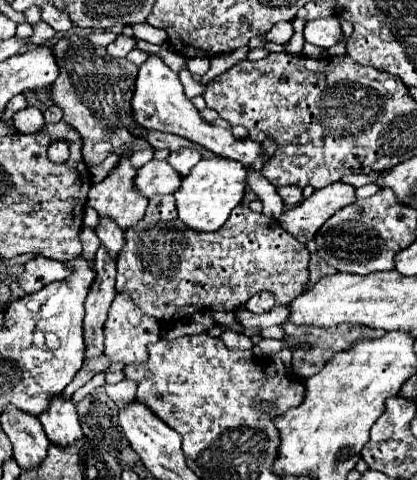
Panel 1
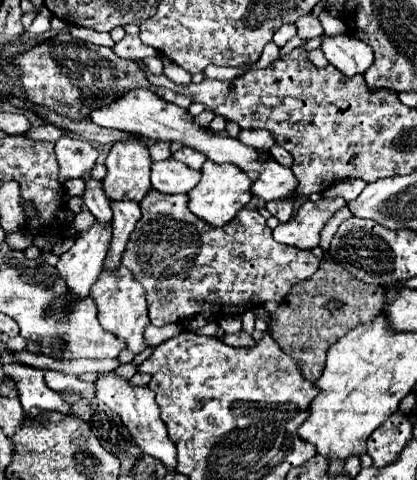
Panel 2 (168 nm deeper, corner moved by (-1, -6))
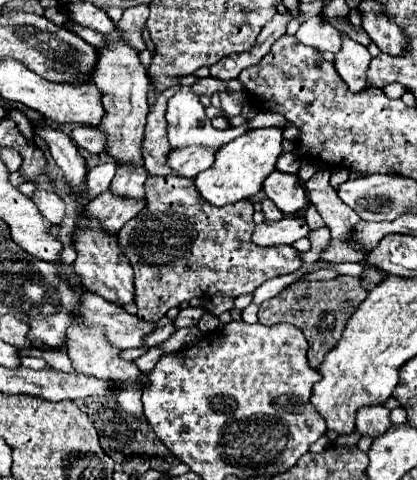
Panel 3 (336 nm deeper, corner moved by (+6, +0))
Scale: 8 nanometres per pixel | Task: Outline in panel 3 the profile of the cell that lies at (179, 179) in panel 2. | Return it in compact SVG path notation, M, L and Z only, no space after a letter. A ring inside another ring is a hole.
M188 146L184 150L170 150L166 166L184 178L194 178L198 172L206 170L214 162L216 150L204 150L202 146Z

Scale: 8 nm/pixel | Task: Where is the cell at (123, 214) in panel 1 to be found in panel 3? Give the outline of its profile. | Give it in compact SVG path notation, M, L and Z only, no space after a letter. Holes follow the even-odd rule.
M116 30L106 36L108 48L100 50L100 62L94 70L94 82L104 94L106 116L98 126L100 132L106 134L106 154L116 160L118 166L138 168L144 166L142 158L142 142L144 142L144 126L148 114L148 72L138 60L138 52L118 40Z

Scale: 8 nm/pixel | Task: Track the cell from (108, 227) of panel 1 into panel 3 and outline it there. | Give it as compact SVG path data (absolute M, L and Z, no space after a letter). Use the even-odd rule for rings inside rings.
M38 128L38 134L46 140L50 146L50 154L64 172L64 178L70 188L78 188L86 180L86 158L82 156L80 148L72 142L70 136L62 134L60 130L54 128Z

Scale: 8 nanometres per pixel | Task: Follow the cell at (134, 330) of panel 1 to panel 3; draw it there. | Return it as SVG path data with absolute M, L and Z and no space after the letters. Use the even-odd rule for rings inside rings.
M94 222L82 224L86 230L76 236L76 250L78 258L74 262L76 274L82 278L82 284L100 294L106 302L112 302L120 308L134 302L134 280L132 280L132 266L128 264L128 258L124 258L124 252L118 248L116 236L104 234Z

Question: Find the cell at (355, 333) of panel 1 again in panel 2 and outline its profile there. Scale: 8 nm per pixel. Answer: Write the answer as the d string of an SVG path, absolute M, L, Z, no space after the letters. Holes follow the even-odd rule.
M323 258L319 270L311 278L295 284L295 288L291 288L291 292L281 300L277 310L271 312L271 336L285 354L299 362L303 376L311 382L317 382L323 374L327 348L331 348L331 344L335 344L351 328L371 322L379 308L383 308L383 296L383 286L365 284L351 276L341 264ZM331 300L339 300L343 308L339 308L339 312L327 312L327 304Z

